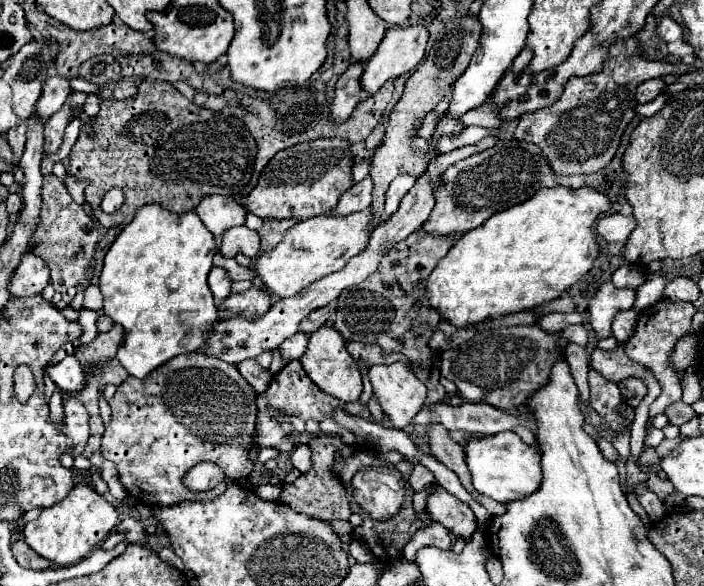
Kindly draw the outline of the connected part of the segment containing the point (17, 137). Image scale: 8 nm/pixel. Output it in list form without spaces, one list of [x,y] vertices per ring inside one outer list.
[[[21,123],[15,131],[7,131],[7,141],[11,143],[11,147],[15,147],[15,155],[23,155],[23,149],[25,149],[25,123]]]

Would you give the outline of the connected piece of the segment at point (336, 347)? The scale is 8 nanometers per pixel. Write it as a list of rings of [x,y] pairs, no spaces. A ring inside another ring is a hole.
[[[321,327],[309,339],[309,347],[301,357],[303,369],[307,371],[309,379],[325,393],[341,399],[341,401],[357,401],[363,393],[361,373],[355,359],[345,349],[345,339],[333,327]]]

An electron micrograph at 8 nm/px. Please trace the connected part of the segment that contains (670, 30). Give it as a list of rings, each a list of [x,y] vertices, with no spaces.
[[[663,15],[657,23],[659,23],[659,25],[657,25],[657,33],[659,33],[659,37],[661,37],[661,39],[665,39],[667,43],[677,41],[679,37],[683,37],[681,27],[679,27],[679,25],[669,17],[669,15]]]

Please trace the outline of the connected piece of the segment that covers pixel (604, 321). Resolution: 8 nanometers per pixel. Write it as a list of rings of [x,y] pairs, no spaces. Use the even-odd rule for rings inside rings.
[[[611,281],[601,285],[601,289],[595,293],[595,297],[589,303],[589,319],[599,339],[611,335],[613,317],[621,311],[631,309],[635,303],[635,295],[637,289],[629,289],[629,287],[619,289]]]

